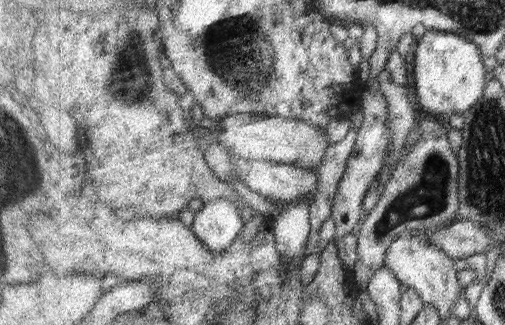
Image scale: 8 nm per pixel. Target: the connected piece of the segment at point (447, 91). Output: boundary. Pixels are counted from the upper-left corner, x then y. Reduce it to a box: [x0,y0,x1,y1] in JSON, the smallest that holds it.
[413,30,487,115]

